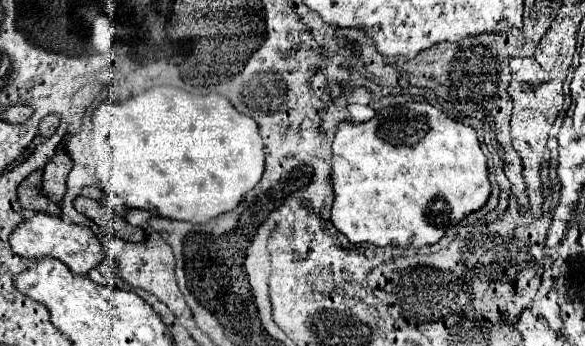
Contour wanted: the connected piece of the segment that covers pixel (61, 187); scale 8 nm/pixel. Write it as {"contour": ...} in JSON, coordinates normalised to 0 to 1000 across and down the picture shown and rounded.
{"contour":[[[109,419],[96,431],[96,448],[82,465],[72,506],[72,555],[92,587],[103,587],[113,564],[113,512],[123,488],[123,460]]]}

